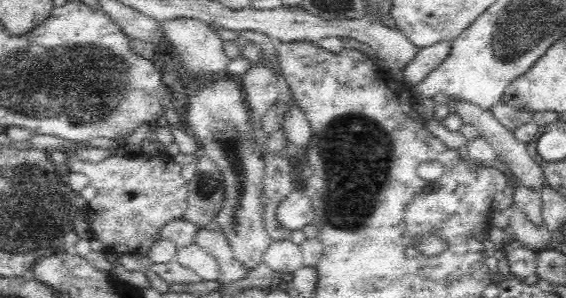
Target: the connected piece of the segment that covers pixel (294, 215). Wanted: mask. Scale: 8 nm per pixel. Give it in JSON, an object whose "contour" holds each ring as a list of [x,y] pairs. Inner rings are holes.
{"contour":[[[300,185],[290,192],[275,210],[276,220],[284,229],[300,230],[307,224],[314,223],[313,206]]]}

